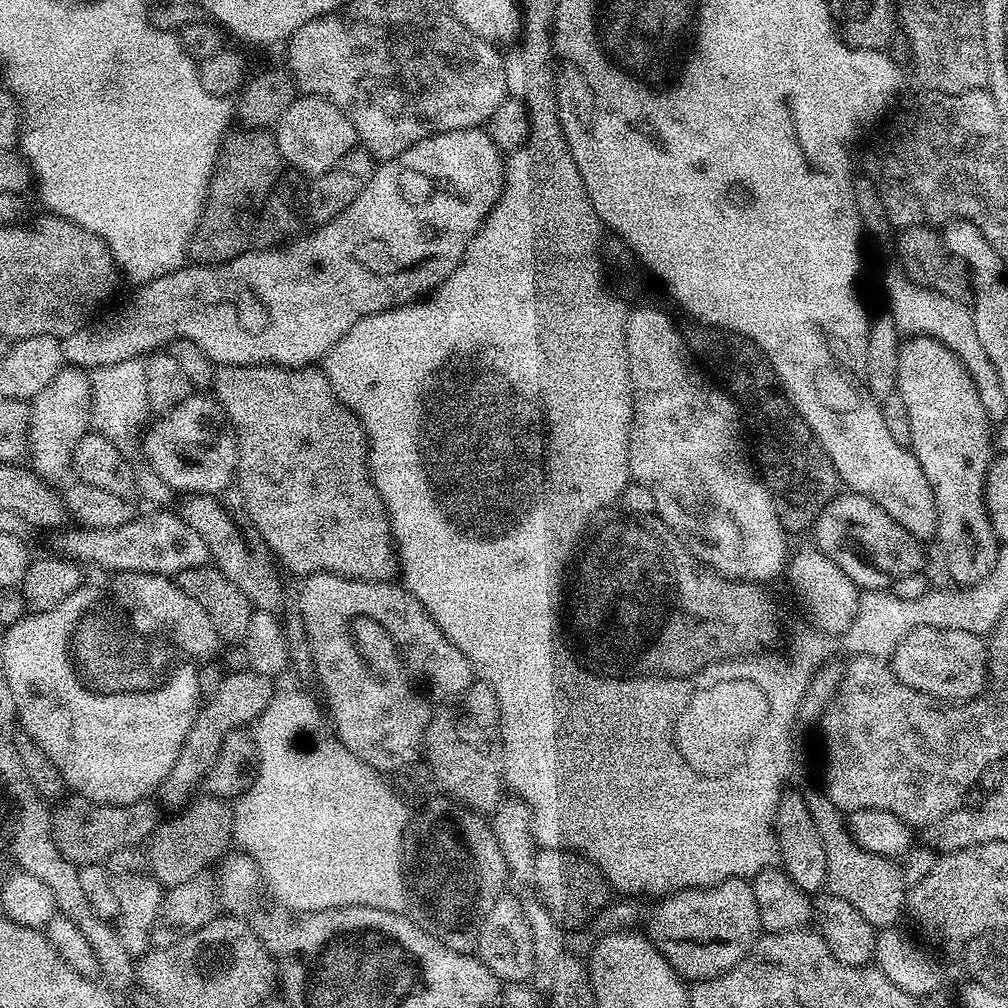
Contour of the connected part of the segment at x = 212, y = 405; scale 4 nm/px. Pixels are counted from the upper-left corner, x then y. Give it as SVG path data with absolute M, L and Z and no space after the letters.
M189 395L177 408L163 413L157 419L160 421L142 436L151 471L157 472L177 493L220 494L236 475L236 449L230 446L229 421L221 405L204 396L207 395Z

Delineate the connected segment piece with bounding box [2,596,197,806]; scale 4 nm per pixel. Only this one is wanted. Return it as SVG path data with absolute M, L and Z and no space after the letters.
M75 597L58 602L54 610L26 614L7 629L4 636L4 656L6 679L14 694L14 706L19 727L54 762L62 774L65 785L72 788L77 797L92 804L137 804L139 800L149 799L152 791L159 789L170 774L174 762L182 751L182 742L190 734L190 726L196 721L196 711L192 708L192 676L196 672L180 672L176 688L156 698L152 696L115 696L105 700L95 700L88 692L80 692L72 684L68 664L64 664L64 636L68 636L72 619L79 605Z

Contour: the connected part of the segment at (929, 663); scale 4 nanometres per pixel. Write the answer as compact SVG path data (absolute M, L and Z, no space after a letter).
M915 628L898 642L890 663L898 682L944 702L975 700L988 683L988 645L981 637L966 630Z

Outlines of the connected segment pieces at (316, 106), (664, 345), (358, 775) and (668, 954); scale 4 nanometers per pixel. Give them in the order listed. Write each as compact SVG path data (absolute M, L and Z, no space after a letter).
M297 95L292 105L274 125L274 135L278 150L287 164L308 178L323 176L343 160L346 153L357 147L356 131L338 106L334 106L321 96Z
M636 308L628 312L628 321L624 327L624 341L626 342L626 354L628 355L628 377L632 383L632 428L628 432L628 470L631 479L637 484L644 484L654 494L656 503L655 515L670 526L681 540L687 542L692 550L692 555L703 562L713 572L727 576L730 580L747 580L749 582L768 582L776 575L785 571L790 559L788 550L789 537L784 528L778 522L776 508L772 505L772 496L764 487L764 481L759 479L750 463L750 456L744 453L740 445L740 428L742 432L742 413L735 400L728 395L727 391L721 390L711 379L703 380L698 373L692 369L693 361L690 359L690 349L685 337L680 336L676 324L664 312L656 308Z
M277 691L272 701L254 721L256 742L256 777L246 791L238 797L232 809L232 839L258 866L268 890L279 904L285 904L294 912L317 912L327 908L349 908L350 906L370 906L378 910L404 912L408 908L408 885L404 883L404 834L410 823L410 808L400 799L395 787L388 784L381 773L376 772L366 762L362 762L337 738L326 719L325 713L304 692Z
M744 878L723 880L709 888L681 888L678 892L667 893L660 902L648 916L647 939L668 959L672 969L688 982L709 980L730 971L746 958L761 931L758 902L754 902L751 883Z

